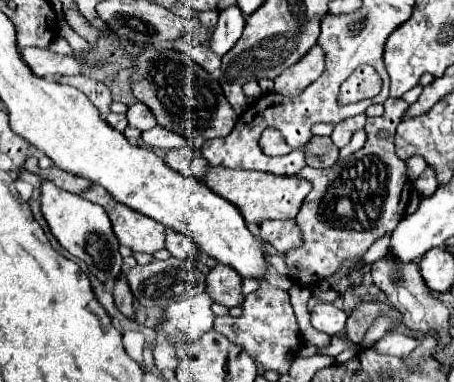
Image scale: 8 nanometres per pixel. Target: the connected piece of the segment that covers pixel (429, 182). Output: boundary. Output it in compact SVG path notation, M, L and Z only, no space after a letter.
M428 165L426 171L416 179L414 185L420 191L420 195L430 195L432 191L436 191L436 185L438 185L438 181L436 181L436 169Z

